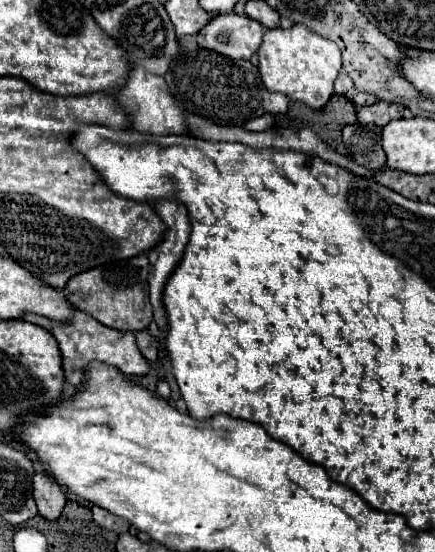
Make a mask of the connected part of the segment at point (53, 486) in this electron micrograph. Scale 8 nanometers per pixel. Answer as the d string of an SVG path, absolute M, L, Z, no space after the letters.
M37 472L33 478L33 496L39 508L39 514L45 520L57 520L63 506L67 504L67 496L61 490L61 486L47 474Z

